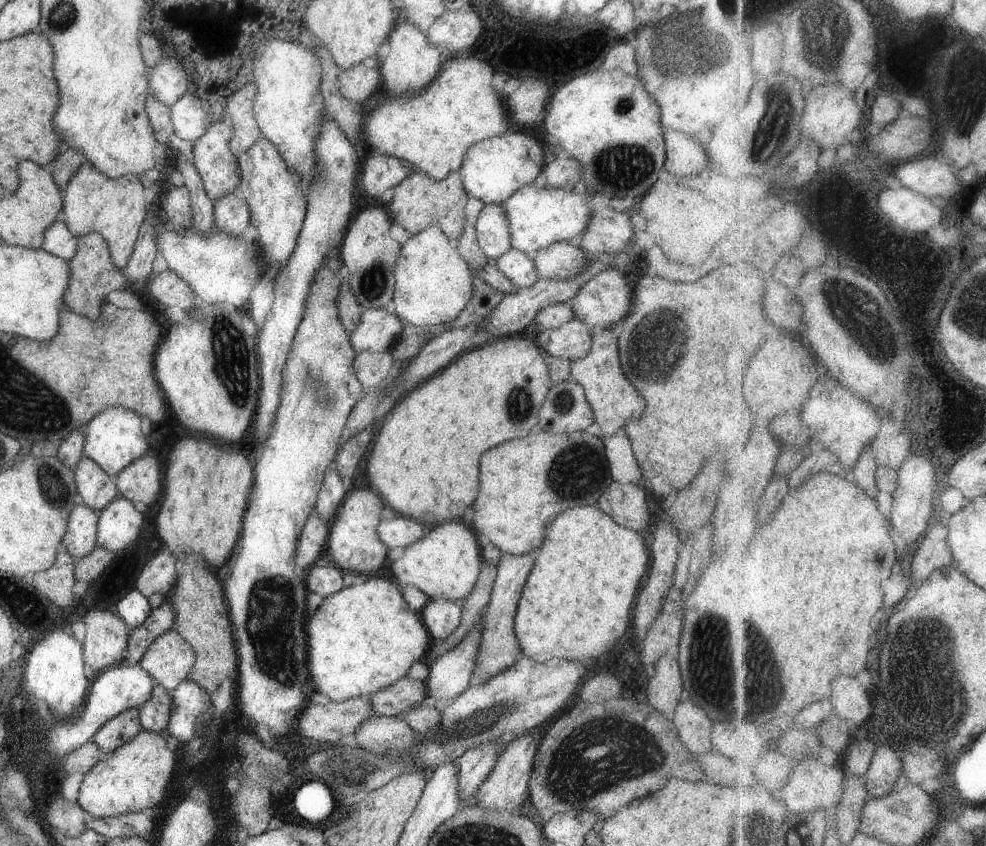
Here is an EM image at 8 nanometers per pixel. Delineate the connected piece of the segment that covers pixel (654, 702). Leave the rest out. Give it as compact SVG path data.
M673 648L662 654L650 670L646 698L648 704L673 722L678 703L685 699L682 694L682 673L679 666L679 649Z

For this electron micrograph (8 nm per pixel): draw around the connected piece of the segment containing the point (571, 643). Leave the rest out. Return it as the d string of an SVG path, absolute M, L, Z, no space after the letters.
M597 506L574 507L554 516L546 526L542 546L535 552L534 568L514 617L514 635L522 654L538 663L548 663L550 659L586 663L612 651L630 624L630 612L649 564L650 550L644 538L616 524Z

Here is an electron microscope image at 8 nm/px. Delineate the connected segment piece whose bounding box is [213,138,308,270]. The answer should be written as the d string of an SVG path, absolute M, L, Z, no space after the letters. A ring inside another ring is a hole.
M268 139L256 140L256 144L237 156L237 160L240 166L238 191L213 201L214 226L232 238L244 240L243 234L252 224L259 234L256 243L260 245L267 270L275 265L284 268L298 244L298 234L306 218L306 184L294 168L288 168L278 148Z

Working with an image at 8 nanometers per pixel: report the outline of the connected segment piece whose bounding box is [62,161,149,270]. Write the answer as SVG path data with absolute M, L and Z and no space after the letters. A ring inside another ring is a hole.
M86 161L68 181L62 205L63 223L76 237L91 232L100 234L109 246L110 256L116 268L122 270L128 266L128 260L134 252L148 205L139 176L126 175L116 179L108 178Z

